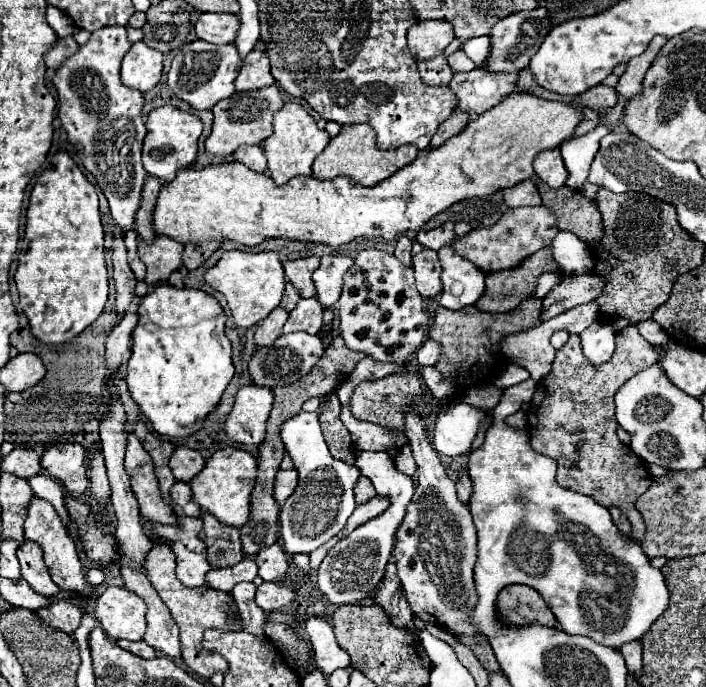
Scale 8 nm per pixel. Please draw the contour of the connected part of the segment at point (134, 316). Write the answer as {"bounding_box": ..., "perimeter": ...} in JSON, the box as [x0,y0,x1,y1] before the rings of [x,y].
{"bounding_box":[106,313,138,371],"perimeter":[[[126,313],[118,327],[114,327],[106,337],[106,367],[108,371],[118,371],[122,355],[130,351],[132,331],[138,323],[138,313]]]}

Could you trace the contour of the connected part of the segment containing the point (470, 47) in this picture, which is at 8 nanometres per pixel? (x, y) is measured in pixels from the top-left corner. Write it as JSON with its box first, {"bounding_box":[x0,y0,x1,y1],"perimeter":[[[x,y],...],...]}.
{"bounding_box":[462,37,490,67],"perimeter":[[[476,37],[476,39],[468,39],[468,43],[464,43],[462,49],[478,67],[482,67],[488,59],[490,43],[488,43],[488,37]]]}

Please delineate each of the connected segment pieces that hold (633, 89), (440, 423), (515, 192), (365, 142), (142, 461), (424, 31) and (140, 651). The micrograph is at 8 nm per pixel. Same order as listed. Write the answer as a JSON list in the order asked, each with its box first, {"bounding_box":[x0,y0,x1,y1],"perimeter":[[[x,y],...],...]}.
[{"bounding_box":[616,35,666,101],"perimeter":[[[660,35],[654,37],[654,41],[648,45],[648,49],[646,49],[642,55],[638,55],[638,57],[634,57],[634,59],[628,61],[628,67],[626,67],[624,75],[620,77],[620,81],[618,81],[618,85],[616,85],[618,95],[622,95],[626,101],[630,101],[632,97],[640,95],[644,75],[646,75],[648,67],[652,65],[654,57],[658,55],[658,51],[662,49],[662,43],[664,43],[664,41],[666,41],[666,39],[660,37]]]},{"bounding_box":[432,403,484,457],"perimeter":[[[462,403],[444,405],[438,413],[432,433],[434,449],[445,456],[455,457],[470,451],[476,431],[484,419],[484,413]]]},{"bounding_box":[502,181,542,207],"perimeter":[[[524,181],[520,185],[508,187],[502,191],[504,193],[504,201],[508,207],[526,207],[526,205],[542,205],[540,193],[534,185],[534,181]]]},{"bounding_box":[314,123,418,187],"perimeter":[[[368,123],[362,125],[344,125],[342,131],[330,139],[328,147],[318,155],[318,159],[314,161],[314,177],[316,179],[332,179],[338,175],[348,175],[352,177],[356,183],[364,185],[364,187],[372,187],[380,181],[384,181],[386,177],[394,175],[398,169],[406,167],[408,163],[412,163],[418,157],[418,147],[408,143],[404,147],[398,149],[378,149],[376,145],[376,133],[372,131],[372,127],[368,127]]]},{"bounding_box":[124,433,178,525],"perimeter":[[[128,433],[128,445],[126,445],[126,461],[124,461],[126,473],[132,483],[132,491],[138,499],[140,513],[144,519],[152,523],[162,525],[176,525],[178,515],[174,513],[172,505],[168,505],[158,487],[158,479],[154,475],[154,463],[152,457],[144,451],[140,441],[134,433]]]},{"bounding_box":[408,19,454,61],"perimeter":[[[426,19],[416,21],[408,29],[408,49],[418,61],[440,55],[452,41],[454,41],[454,27],[448,21]]]},{"bounding_box":[116,639,156,659],"perimeter":[[[118,639],[116,645],[120,645],[122,649],[130,651],[130,653],[134,653],[134,655],[138,655],[138,657],[152,659],[152,657],[156,655],[156,651],[154,651],[148,643],[144,643],[144,641],[126,641],[126,639]]]}]

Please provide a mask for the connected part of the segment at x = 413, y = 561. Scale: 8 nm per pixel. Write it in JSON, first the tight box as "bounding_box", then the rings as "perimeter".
{"bounding_box":[392,413,482,635],"perimeter":[[[406,413],[406,435],[418,469],[412,477],[414,495],[406,509],[404,521],[396,531],[392,551],[398,581],[412,613],[424,623],[436,625],[448,633],[482,635],[474,623],[466,621],[478,599],[472,577],[476,563],[476,527],[472,523],[470,509],[458,501],[456,487],[448,479],[438,453],[432,449],[424,431],[424,419],[420,415]]]}

